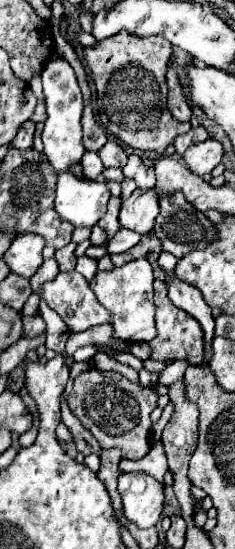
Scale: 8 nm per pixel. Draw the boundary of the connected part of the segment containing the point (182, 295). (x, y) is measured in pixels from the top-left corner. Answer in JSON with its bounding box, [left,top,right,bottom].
[168,275,214,351]

